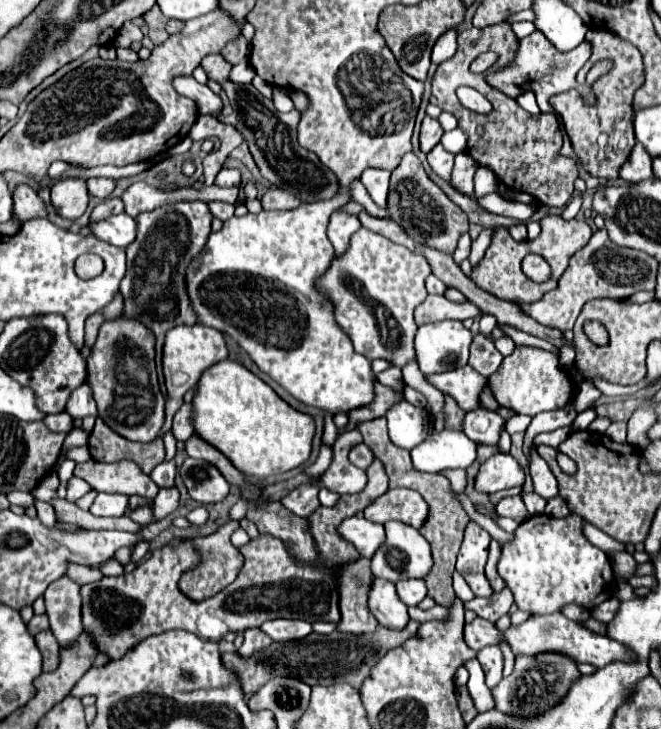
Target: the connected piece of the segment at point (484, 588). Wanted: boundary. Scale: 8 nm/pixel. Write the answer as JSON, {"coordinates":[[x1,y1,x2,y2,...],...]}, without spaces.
{"coordinates":[[474,521,468,523,466,533,464,533,464,543,458,553,458,563,456,569,464,575,466,583,478,597,490,597,494,589,490,587,486,575,484,575,484,565,488,557,488,545,490,545,490,535,476,525]]}

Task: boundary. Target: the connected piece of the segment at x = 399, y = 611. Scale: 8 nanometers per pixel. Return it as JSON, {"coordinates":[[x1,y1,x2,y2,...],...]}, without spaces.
{"coordinates":[[374,579,374,589,370,591,370,611,386,629,402,631,410,621,408,607,402,605,396,587,390,581]]}

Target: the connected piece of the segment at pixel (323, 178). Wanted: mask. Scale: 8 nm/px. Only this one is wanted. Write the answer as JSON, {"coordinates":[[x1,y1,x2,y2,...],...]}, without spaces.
{"coordinates":[[220,53,204,57,200,65,208,73,208,77,214,79,216,83,220,83,222,89,228,93,234,113,232,113,230,121,224,121,224,123,238,127,238,131,246,139,250,153,264,179,268,179,272,185,300,197,306,203,332,199,342,193,342,187,340,187,336,175,330,169,322,167,322,163,318,161,318,157,314,157,312,151,304,149,298,143,298,123,300,123,300,115,302,115,298,109,292,109,290,113,278,113,272,99,260,95,260,91,252,83,248,83,248,85,232,83,230,81,232,63,228,63]]}

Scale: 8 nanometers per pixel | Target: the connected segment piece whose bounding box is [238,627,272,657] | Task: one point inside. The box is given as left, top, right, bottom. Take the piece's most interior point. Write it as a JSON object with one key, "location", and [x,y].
{"location":[254,639]}

